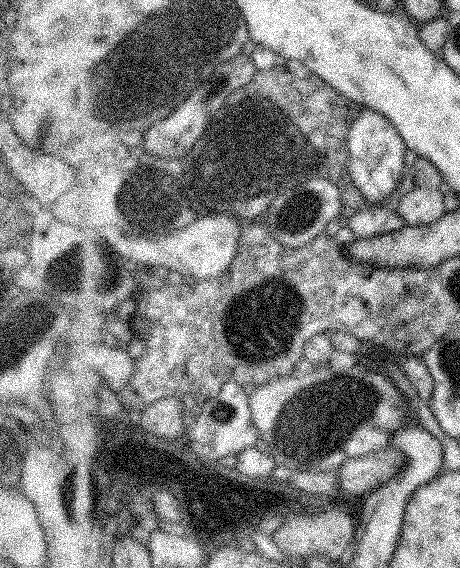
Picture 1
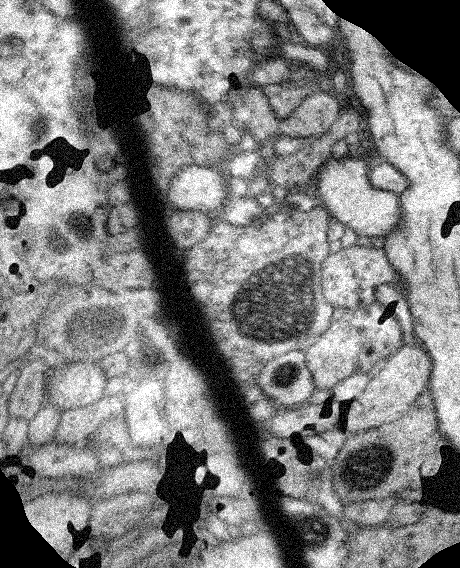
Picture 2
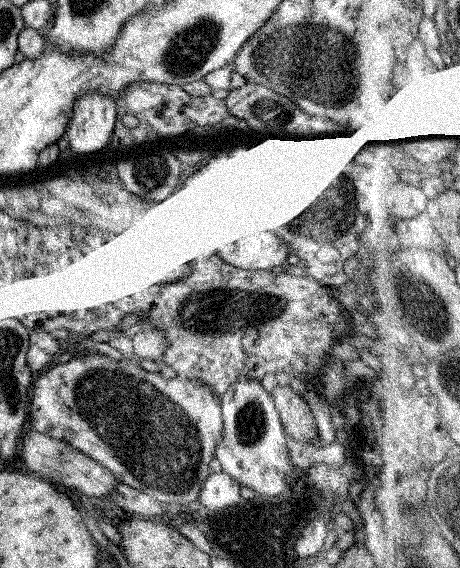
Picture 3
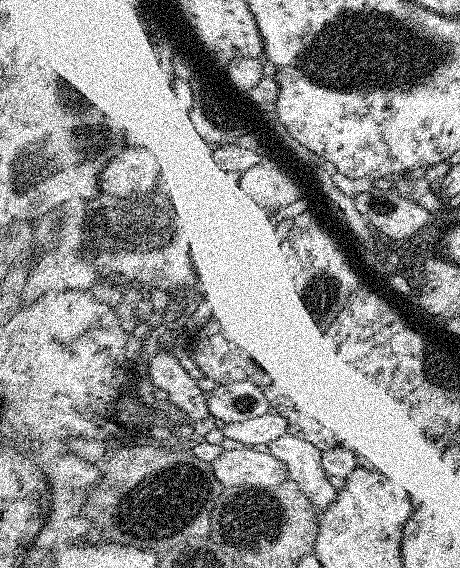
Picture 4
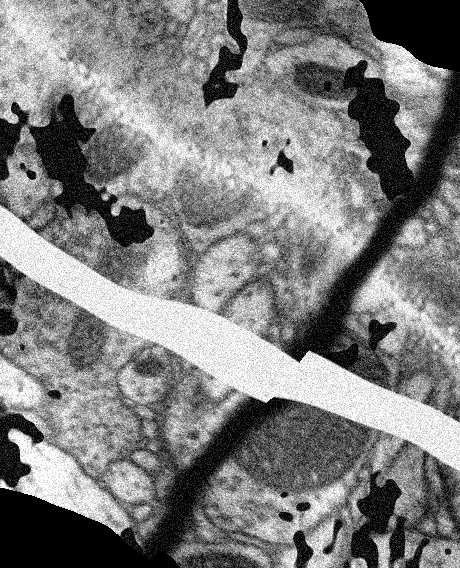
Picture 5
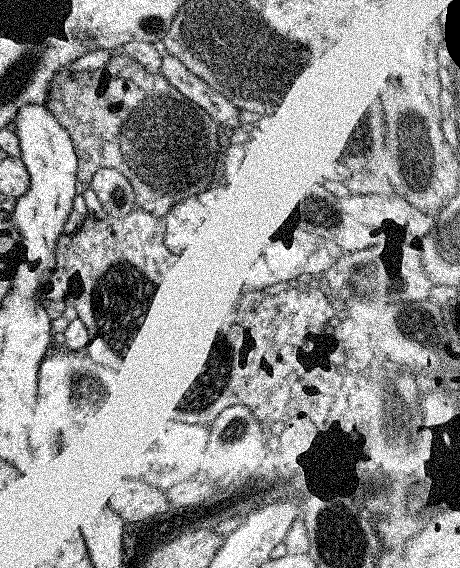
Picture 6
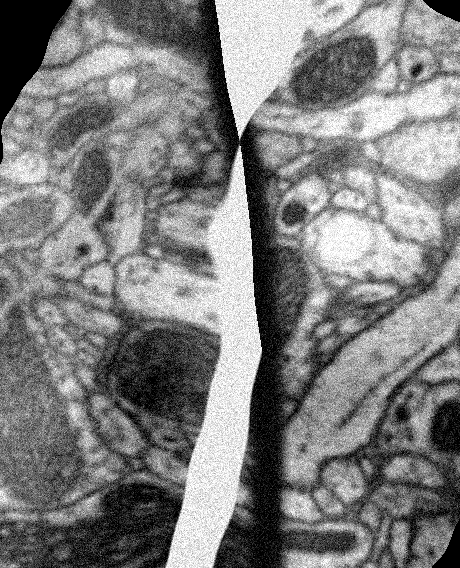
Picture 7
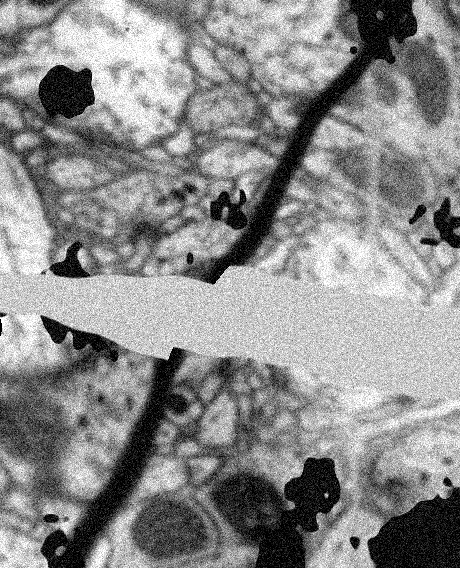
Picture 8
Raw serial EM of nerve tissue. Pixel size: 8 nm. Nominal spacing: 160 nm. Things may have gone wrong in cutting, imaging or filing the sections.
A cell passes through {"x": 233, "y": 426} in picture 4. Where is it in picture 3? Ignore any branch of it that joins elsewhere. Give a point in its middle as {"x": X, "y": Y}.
{"x": 152, "y": 435}

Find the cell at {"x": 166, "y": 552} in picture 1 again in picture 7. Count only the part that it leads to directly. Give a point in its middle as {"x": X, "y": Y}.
{"x": 417, "y": 63}

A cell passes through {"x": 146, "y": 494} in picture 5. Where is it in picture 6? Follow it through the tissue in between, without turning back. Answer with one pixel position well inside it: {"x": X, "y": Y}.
{"x": 11, "y": 179}

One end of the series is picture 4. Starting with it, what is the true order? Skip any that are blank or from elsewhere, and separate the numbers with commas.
4, 8, 2, 7, 6, 1, 3, 5

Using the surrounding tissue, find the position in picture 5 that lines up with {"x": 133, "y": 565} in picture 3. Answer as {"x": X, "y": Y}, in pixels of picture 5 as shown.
{"x": 421, "y": 502}

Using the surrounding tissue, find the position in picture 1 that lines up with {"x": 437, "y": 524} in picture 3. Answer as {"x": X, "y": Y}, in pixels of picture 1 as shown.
{"x": 40, "y": 503}

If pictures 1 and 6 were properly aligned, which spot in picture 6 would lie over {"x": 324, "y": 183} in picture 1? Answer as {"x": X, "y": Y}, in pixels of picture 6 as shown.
{"x": 100, "y": 171}

